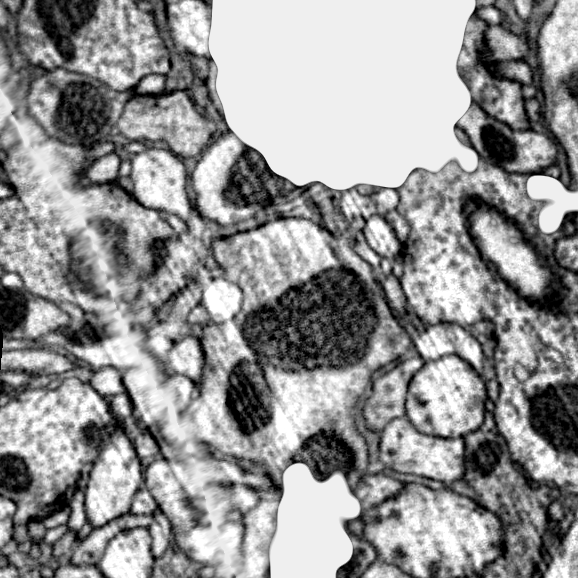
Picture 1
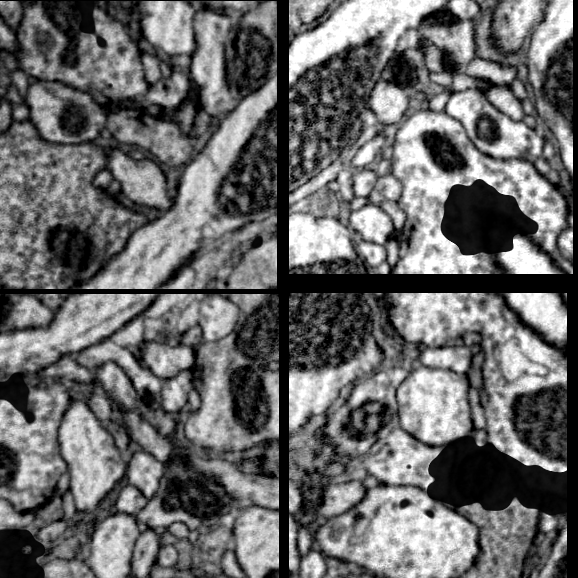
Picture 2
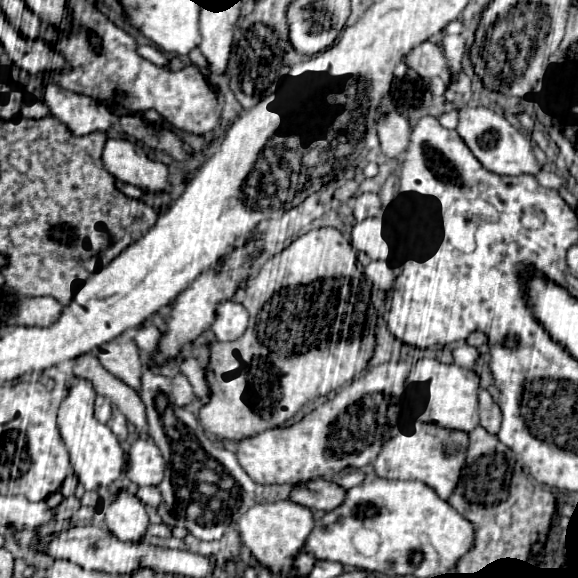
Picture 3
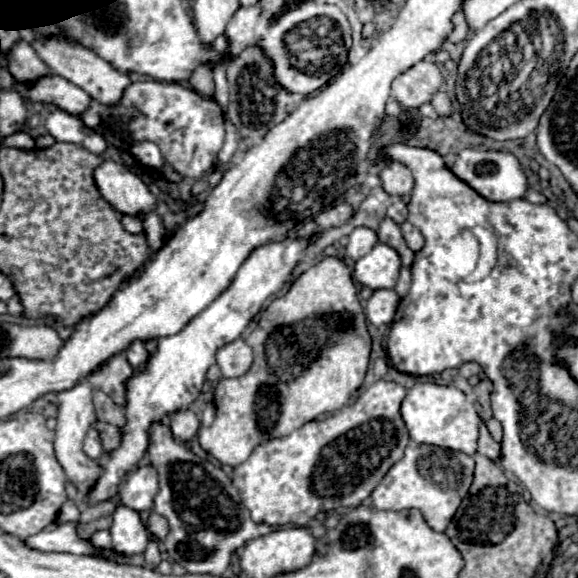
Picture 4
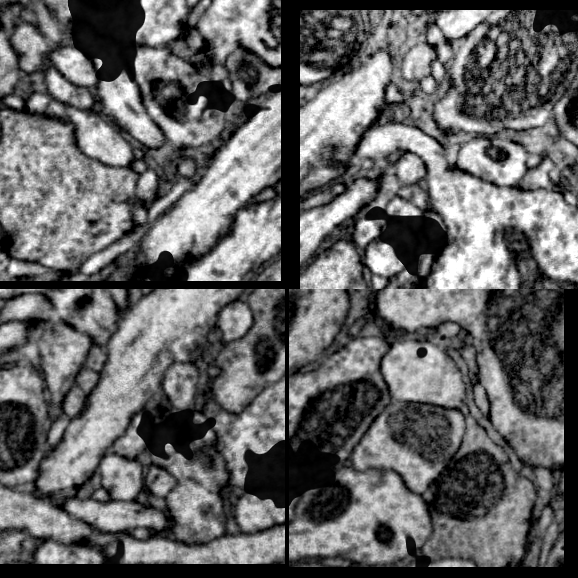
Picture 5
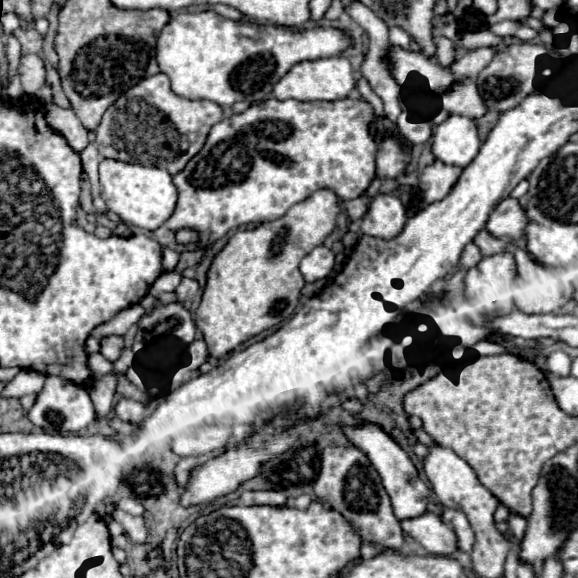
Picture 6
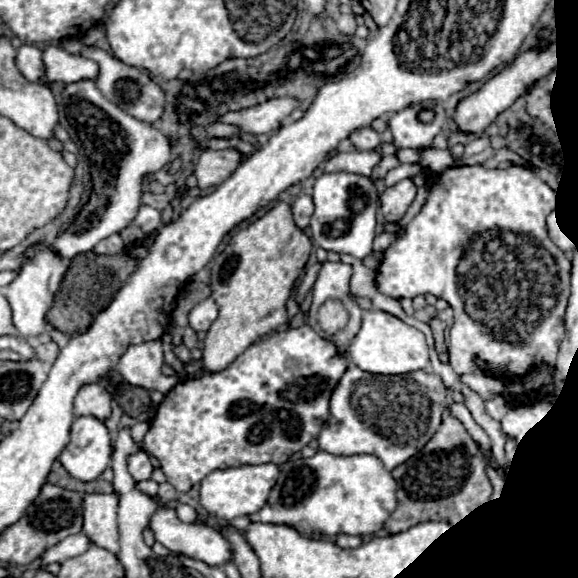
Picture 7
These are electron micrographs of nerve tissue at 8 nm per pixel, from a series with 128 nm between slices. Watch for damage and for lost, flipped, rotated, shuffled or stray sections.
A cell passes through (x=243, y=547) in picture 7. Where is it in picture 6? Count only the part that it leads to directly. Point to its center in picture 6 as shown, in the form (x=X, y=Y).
(x=319, y=4)

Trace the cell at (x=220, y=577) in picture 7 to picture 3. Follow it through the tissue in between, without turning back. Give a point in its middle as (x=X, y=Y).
(x=205, y=489)

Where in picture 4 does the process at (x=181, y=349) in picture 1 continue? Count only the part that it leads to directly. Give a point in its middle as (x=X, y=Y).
(x=137, y=355)

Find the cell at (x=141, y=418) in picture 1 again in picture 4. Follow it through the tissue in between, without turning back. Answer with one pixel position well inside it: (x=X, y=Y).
(x=112, y=378)

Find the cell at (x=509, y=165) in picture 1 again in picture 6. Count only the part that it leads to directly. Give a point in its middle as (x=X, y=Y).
(x=60, y=405)

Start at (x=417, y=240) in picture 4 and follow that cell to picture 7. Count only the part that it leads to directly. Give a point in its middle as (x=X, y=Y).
(x=395, y=200)

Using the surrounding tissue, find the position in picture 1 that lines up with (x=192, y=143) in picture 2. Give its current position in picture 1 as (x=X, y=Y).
(x=202, y=136)

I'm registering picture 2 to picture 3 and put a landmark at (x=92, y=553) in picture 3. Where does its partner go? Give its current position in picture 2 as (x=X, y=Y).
(x=82, y=558)

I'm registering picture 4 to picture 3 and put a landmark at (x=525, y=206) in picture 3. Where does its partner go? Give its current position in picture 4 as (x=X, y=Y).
(x=525, y=233)

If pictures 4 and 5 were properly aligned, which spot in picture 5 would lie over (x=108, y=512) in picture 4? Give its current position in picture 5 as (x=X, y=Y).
(x=102, y=468)

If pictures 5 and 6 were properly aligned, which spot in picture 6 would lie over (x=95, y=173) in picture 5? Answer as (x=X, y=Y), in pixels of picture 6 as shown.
(x=447, y=436)

